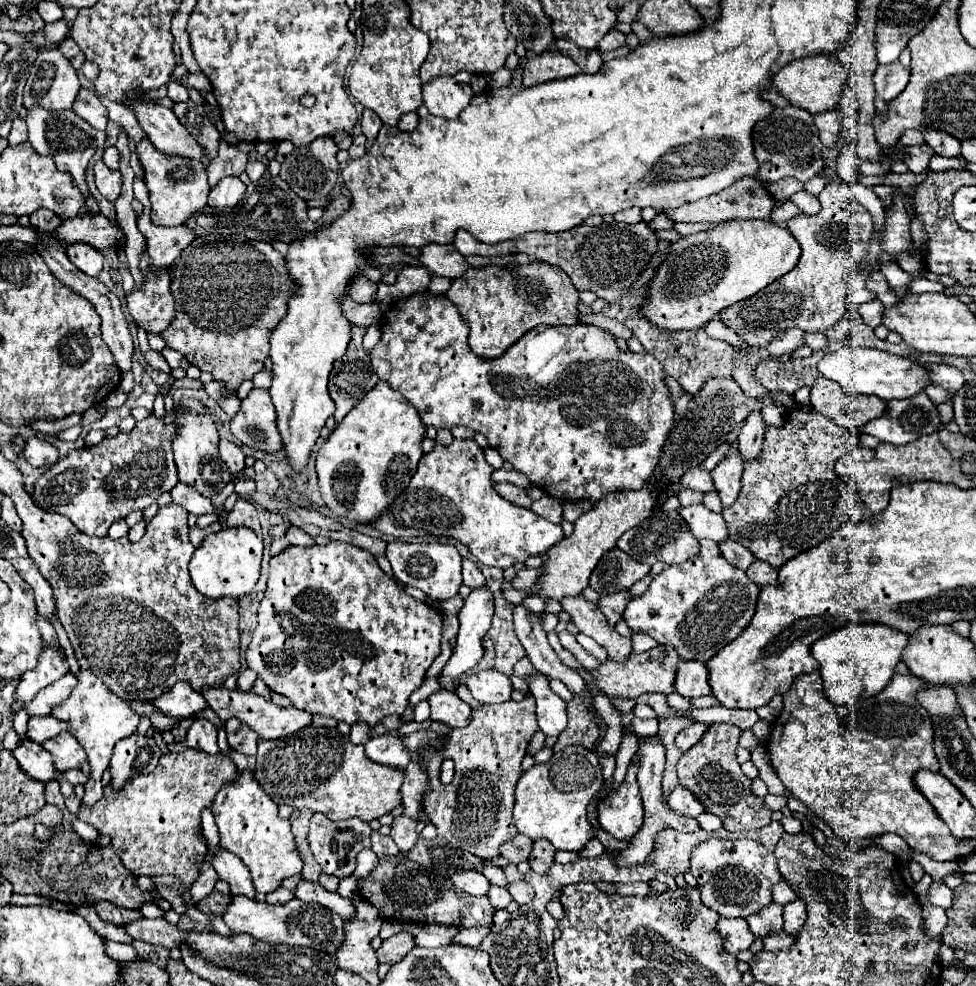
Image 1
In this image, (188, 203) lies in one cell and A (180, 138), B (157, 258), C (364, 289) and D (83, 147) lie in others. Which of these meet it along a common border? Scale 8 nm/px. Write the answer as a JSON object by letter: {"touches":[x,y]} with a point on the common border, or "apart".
{"A":{"touches":[172,155]},"B":{"touches":[151,209]},"C":"apart","D":"apart"}

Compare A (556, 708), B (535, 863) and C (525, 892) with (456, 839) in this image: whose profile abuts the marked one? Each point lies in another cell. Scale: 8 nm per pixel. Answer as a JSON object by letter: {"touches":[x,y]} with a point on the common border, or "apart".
{"A":{"touches":[535,708]},"B":"apart","C":"apart"}

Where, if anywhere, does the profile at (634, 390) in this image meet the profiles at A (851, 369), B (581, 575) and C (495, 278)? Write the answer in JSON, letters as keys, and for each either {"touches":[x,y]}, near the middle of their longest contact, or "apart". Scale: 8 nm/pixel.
{"A":"apart","B":{"touches":[624,490]},"C":{"touches":[511,344]}}

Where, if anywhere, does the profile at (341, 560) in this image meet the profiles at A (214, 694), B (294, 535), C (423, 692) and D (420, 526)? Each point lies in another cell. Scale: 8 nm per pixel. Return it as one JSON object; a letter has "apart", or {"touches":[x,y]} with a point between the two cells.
{"A":{"touches":[303,709]},"B":{"touches":[301,545]},"C":{"touches":[416,689]},"D":"apart"}

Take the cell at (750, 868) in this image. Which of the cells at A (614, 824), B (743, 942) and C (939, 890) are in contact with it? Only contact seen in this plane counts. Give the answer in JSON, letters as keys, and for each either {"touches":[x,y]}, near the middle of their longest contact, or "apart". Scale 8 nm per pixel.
{"A":"apart","B":{"touches":[733,918]},"C":"apart"}

